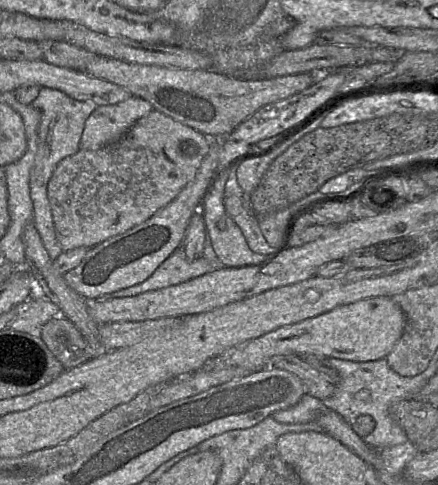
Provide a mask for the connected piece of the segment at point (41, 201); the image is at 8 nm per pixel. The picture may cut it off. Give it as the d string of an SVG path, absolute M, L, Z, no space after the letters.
M41 87L37 98L31 104L41 113L37 153L30 172L30 197L33 203L32 223L41 237L51 262L53 262L63 250L56 238L52 209L47 195L48 182L58 163L80 150L85 123L98 105L90 100L76 100L60 90L48 87Z

